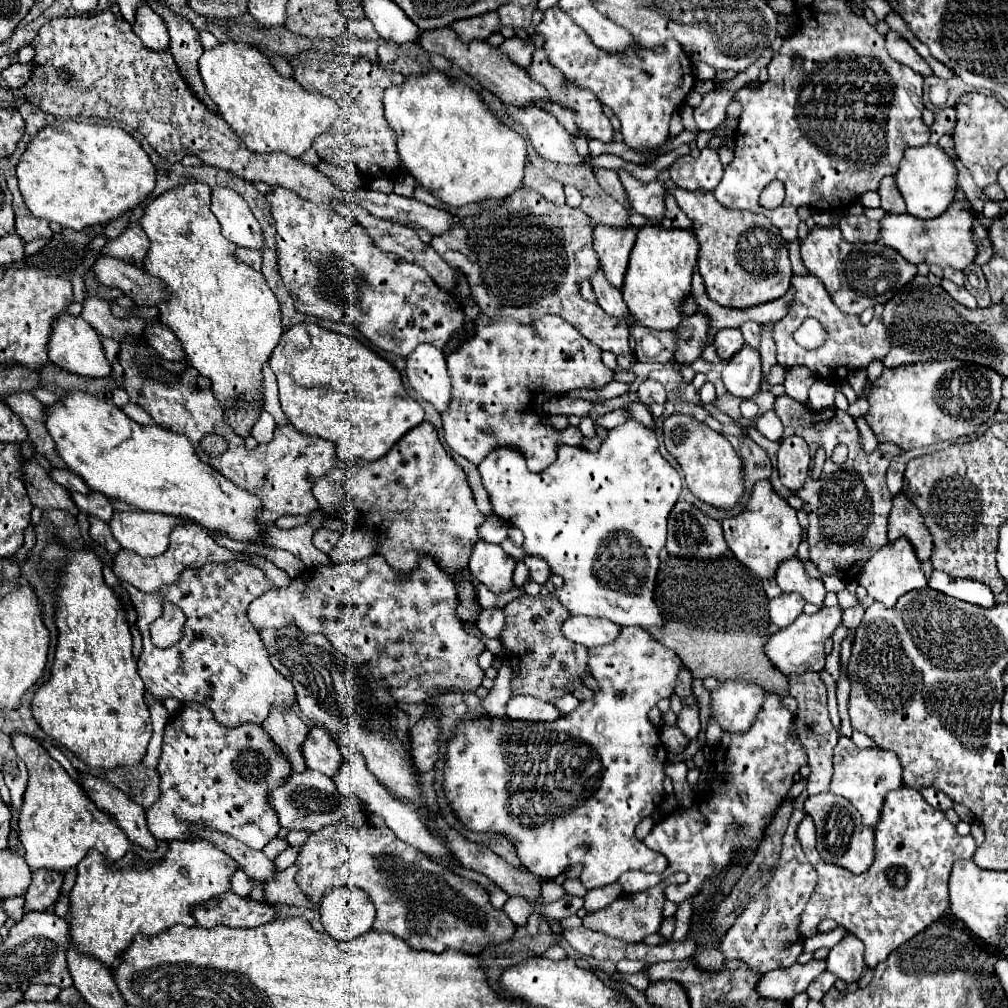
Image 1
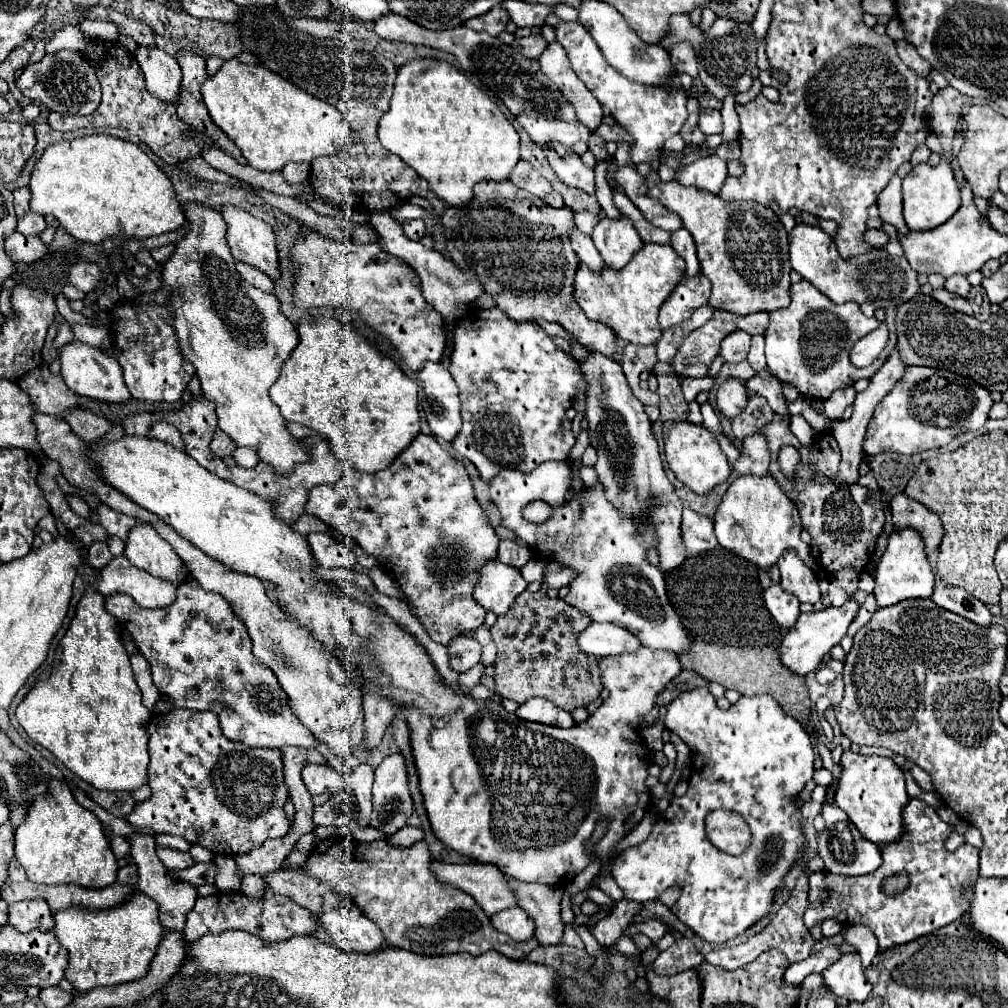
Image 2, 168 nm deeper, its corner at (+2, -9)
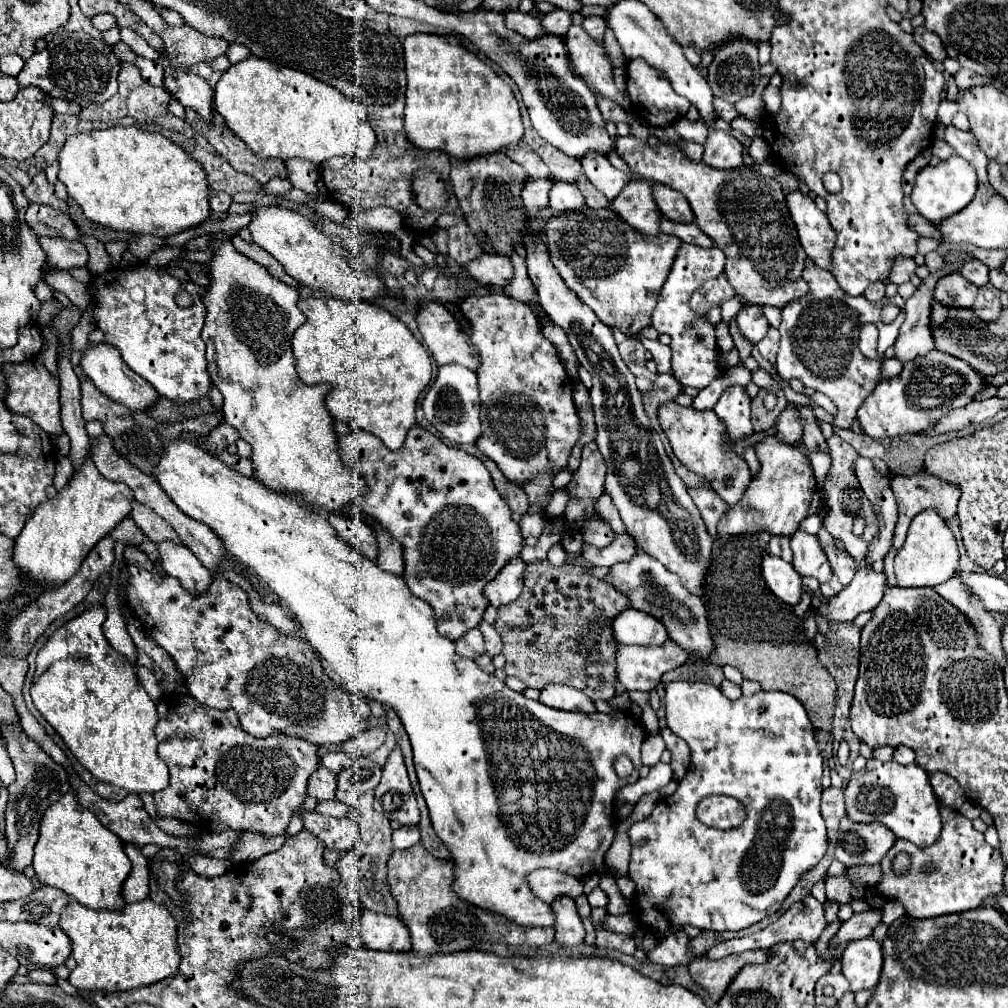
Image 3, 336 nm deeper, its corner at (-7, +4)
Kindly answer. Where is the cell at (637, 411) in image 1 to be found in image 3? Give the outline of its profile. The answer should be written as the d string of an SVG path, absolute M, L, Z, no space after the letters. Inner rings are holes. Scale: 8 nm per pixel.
M528 177L522 199L528 209L528 221L524 232L524 248L528 253L526 267L532 283L538 289L540 305L548 313L548 317L566 331L568 341L578 357L578 363L588 369L592 375L592 409L596 419L596 443L606 461L606 493L612 497L614 505L620 511L620 517L628 529L628 533L636 539L636 545L648 555L656 557L662 565L666 565L672 573L676 573L682 585L694 593L702 595L704 573L710 563L712 537L706 531L706 525L688 495L688 487L676 475L672 461L668 459L660 435L654 431L646 411L642 393L636 387L636 377L622 361L618 353L618 345L614 341L612 329L600 323L598 317L584 305L576 293L572 293L556 267L552 265L540 223L536 221L538 209L549 205L548 193L552 189L550 179L534 179Z

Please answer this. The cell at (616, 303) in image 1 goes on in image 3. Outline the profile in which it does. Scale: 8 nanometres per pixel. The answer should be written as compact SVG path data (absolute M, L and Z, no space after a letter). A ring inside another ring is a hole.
M550 177L554 181L552 193L550 193L550 207L558 213L584 213L588 211L588 205L578 191L576 185L568 185L564 181L558 181L556 177Z

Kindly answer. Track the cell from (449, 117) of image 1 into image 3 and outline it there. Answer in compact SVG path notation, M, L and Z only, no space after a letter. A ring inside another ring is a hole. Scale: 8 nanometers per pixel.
M416 33L404 41L406 59L406 109L404 109L404 133L408 141L424 151L446 153L454 163L466 163L476 157L500 153L508 145L522 141L524 125L520 117L518 101L512 89L474 53L460 45L448 43L440 35Z

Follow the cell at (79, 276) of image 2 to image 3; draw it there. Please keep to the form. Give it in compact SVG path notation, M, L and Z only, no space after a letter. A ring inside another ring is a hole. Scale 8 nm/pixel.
M40 237L40 245L48 255L48 261L58 269L74 269L88 265L88 249L82 241L64 241L60 237Z

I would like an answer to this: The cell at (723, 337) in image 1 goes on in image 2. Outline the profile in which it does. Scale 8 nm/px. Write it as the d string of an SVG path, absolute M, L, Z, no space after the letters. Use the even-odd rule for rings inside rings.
M737 330L735 334L729 334L721 342L721 356L725 362L741 362L747 358L751 346L751 336L747 332Z

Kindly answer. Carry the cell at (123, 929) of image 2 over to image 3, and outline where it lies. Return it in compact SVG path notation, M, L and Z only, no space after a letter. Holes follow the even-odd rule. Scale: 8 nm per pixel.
M146 897L120 911L96 911L70 901L60 917L60 929L72 941L76 969L68 981L76 989L126 991L162 981L178 971L180 953L176 945L176 919L162 903Z

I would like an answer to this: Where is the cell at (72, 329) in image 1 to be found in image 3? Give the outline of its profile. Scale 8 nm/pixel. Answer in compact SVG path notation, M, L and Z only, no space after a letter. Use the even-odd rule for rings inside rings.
M98 343L98 345L90 345L88 349L84 349L80 367L86 373L86 377L106 397L126 405L130 411L144 411L146 407L150 407L158 399L156 389L152 389L152 385L148 385L148 381L144 381L140 375L132 373L132 369L128 369L128 365L124 365L124 361L120 357L120 351L114 345L110 345L110 343Z

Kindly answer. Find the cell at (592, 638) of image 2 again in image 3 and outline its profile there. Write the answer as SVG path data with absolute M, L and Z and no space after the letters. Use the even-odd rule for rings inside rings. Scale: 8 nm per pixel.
M624 609L612 619L612 635L620 645L660 645L668 639L660 621L636 609Z

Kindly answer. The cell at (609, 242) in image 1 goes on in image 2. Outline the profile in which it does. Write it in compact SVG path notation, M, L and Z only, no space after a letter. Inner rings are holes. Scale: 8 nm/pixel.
M621 216L619 220L599 220L593 230L593 242L605 264L615 270L623 268L643 246L643 240L627 216Z

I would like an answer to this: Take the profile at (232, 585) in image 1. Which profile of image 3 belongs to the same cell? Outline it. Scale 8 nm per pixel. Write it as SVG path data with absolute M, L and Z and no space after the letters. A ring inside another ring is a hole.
M134 565L126 567L126 573L128 577L122 587L126 605L138 615L144 633L172 657L176 669L184 675L190 695L208 707L232 707L238 713L238 721L246 733L254 737L284 733L320 747L344 743L370 727L368 719L362 719L352 711L350 695L334 685L334 681L324 673L320 657L312 651L308 641L288 641L286 637L278 637L270 625L264 625L264 621L252 613L248 595L240 587L214 573L208 591L192 595L170 575L156 577L146 569L134 569Z

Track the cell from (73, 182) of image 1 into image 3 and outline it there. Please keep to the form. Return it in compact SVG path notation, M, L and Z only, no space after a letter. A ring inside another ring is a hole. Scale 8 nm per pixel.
M110 127L102 131L70 135L58 153L58 165L58 179L66 185L68 195L82 207L90 221L108 229L168 237L196 227L210 217L210 193L206 189L204 171L196 161L192 161L192 157L186 157L182 147L174 145L160 133L142 131L138 127Z

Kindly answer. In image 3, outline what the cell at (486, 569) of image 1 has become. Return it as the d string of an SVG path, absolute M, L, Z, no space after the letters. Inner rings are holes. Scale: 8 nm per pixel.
M516 557L500 569L500 573L484 587L484 595L488 597L490 605L494 607L508 605L522 593L524 567L526 563L520 557Z

